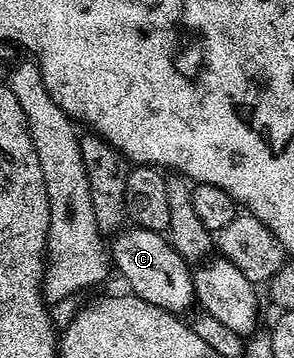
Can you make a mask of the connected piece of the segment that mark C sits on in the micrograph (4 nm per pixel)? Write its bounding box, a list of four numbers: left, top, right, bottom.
[109,227,196,315]

